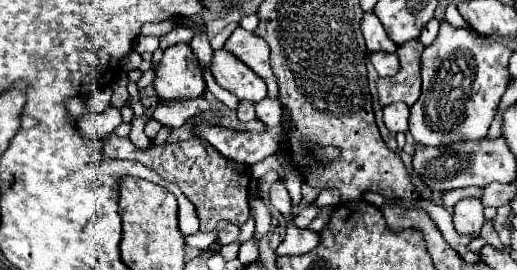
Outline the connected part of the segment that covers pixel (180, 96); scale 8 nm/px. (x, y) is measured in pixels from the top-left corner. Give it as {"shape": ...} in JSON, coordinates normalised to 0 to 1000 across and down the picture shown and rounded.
{"shape":[[[340,163],[317,185],[298,281],[298,333],[309,378],[340,378],[395,356],[398,311],[364,163]]]}

